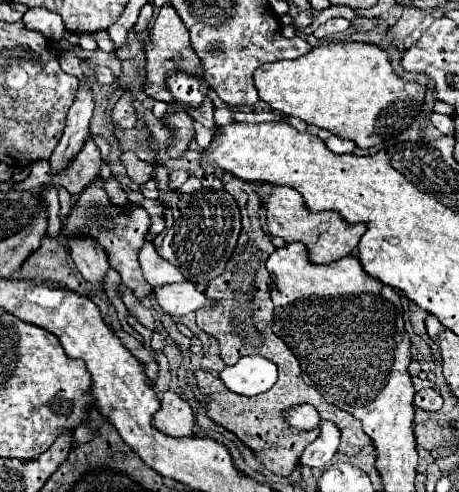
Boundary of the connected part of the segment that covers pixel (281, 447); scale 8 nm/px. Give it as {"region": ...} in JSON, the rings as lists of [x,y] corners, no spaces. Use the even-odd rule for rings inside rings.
{"region":[[[230,174],[222,176],[226,192],[234,196],[238,202],[240,214],[242,214],[242,234],[238,238],[236,250],[224,270],[222,276],[214,278],[208,288],[204,290],[206,298],[210,298],[214,304],[210,308],[200,308],[196,312],[196,324],[218,340],[220,344],[220,356],[224,362],[236,362],[238,356],[246,354],[260,354],[264,358],[270,358],[278,366],[278,382],[268,390],[268,394],[260,394],[254,398],[234,398],[234,396],[206,396],[206,414],[228,432],[236,434],[238,440],[248,446],[256,460],[264,464],[272,474],[276,476],[290,476],[292,470],[298,466],[298,458],[302,450],[316,439],[316,428],[308,432],[300,432],[296,428],[290,428],[290,424],[284,420],[284,412],[298,404],[312,404],[322,420],[330,420],[340,430],[340,446],[338,452],[344,456],[356,456],[366,444],[372,444],[370,438],[362,432],[360,422],[328,404],[322,394],[318,394],[312,386],[308,386],[300,378],[300,366],[290,348],[272,334],[272,314],[274,304],[270,300],[268,282],[270,274],[266,270],[266,258],[274,252],[274,246],[270,242],[270,236],[262,230],[258,210],[262,206],[262,198],[256,194],[258,184],[252,182],[238,182],[238,178],[230,178]]]}

